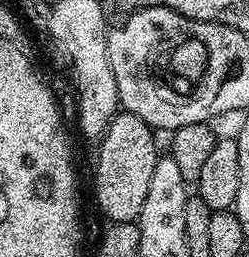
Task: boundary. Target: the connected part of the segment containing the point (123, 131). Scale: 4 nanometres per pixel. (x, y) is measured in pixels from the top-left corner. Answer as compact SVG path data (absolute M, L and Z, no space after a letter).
M121 110L107 126L104 136L99 141L101 149L97 152L97 177L93 184L97 187L97 204L106 216L106 221L115 224L128 224L136 221L143 210L143 202L147 202L147 189L151 187L151 174L155 174L155 162L159 155L154 129L144 124L135 114Z

